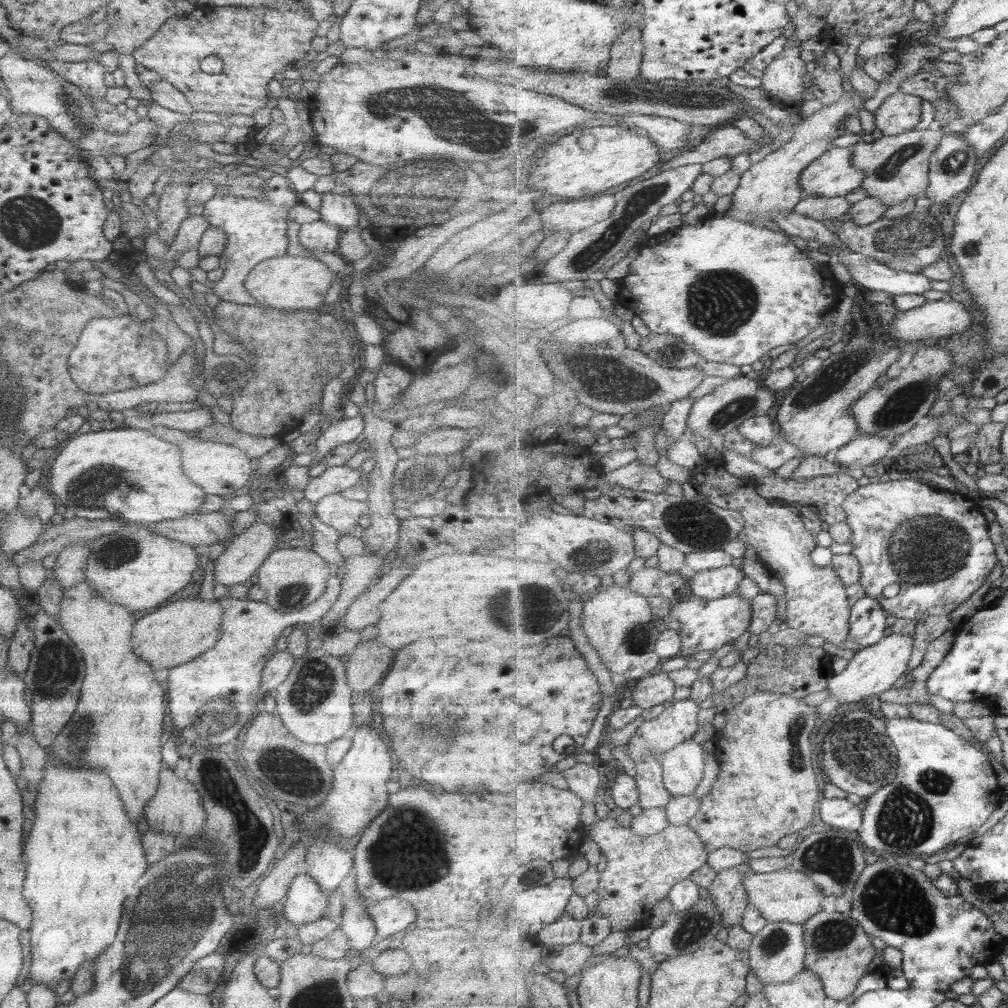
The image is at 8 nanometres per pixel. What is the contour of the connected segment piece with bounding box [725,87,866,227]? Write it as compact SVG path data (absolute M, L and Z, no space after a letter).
M852 87L853 93L848 94L845 92L843 98L840 98L830 106L823 106L820 110L813 115L807 117L807 121L801 121L793 126L793 137L786 143L783 143L776 151L769 153L763 160L751 165L744 173L740 180L740 185L737 190L732 194L733 200L730 209L725 213L733 219L755 225L755 227L774 226L776 214L787 214L794 212L796 206L803 200L803 188L800 185L801 173L812 163L815 162L821 155L824 155L829 149L830 144L841 135L844 135L845 128L841 127L841 120L845 116L856 116L859 108L863 109L865 104L864 94Z

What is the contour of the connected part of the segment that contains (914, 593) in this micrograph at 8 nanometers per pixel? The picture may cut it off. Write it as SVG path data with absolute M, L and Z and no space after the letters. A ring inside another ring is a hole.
M915 479L889 480L889 482L869 483L868 485L860 486L853 494L850 494L845 499L842 507L847 512L848 518L846 522L852 532L850 542L852 543L853 549L851 552L859 559L862 566L862 577L859 583L864 588L867 596L879 600L888 614L896 618L923 620L928 616L950 615L951 612L957 610L963 602L967 602L985 582L991 580L991 572L993 572L995 566L999 564L999 558L997 558L997 552L995 552L995 544L993 544L991 536L989 536L989 522L987 522L987 518L983 516L981 506L979 506L977 498L974 496L944 491L937 487L926 485L925 483L919 483L919 481ZM889 584L898 584L900 588L899 593L894 597L885 598L885 596L883 596L883 590L885 590Z

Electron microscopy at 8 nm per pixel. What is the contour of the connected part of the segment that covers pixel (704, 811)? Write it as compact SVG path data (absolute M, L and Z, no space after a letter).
M758 692L748 696L735 708L725 712L725 724L719 741L715 742L720 756L720 771L710 793L701 801L699 812L691 819L690 827L705 842L707 851L724 847L743 853L766 847L777 847L777 842L794 832L805 832L813 814L817 814L819 800L823 796L815 766L811 762L811 734L820 715L817 706L808 706L802 700L776 692Z

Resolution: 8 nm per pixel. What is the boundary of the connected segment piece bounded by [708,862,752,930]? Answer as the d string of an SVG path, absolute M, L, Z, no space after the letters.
M747 862L729 870L723 870L708 887L709 895L714 898L715 906L721 913L723 926L727 930L742 924L745 911L750 904L743 879L751 872Z

